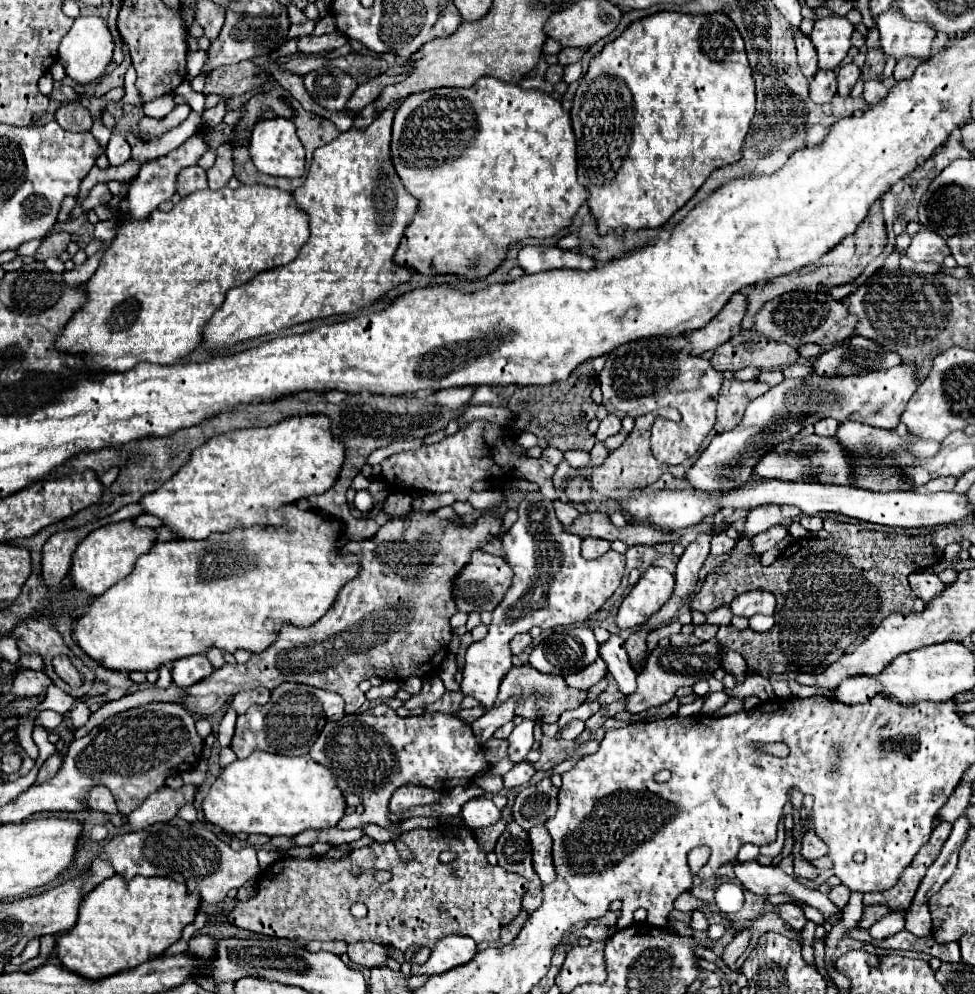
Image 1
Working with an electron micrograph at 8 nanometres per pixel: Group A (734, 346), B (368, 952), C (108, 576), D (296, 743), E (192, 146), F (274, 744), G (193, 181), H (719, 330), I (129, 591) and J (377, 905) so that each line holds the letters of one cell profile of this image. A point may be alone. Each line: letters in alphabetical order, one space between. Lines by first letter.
A
B
C
D F
E
G
H
I
J

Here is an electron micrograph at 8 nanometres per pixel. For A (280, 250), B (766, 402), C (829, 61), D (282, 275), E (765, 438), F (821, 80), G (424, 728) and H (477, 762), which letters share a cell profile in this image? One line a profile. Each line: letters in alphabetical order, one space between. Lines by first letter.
A
B E
C
D
F
G H

